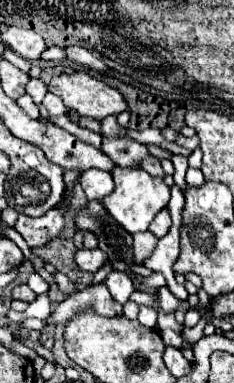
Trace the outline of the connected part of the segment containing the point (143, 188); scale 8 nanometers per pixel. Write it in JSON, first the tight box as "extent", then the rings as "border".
{"extent":[102,166,170,234],"border":[[[114,166],[110,174],[114,178],[114,192],[102,200],[106,212],[130,234],[148,230],[150,222],[160,212],[160,208],[168,206],[170,188],[164,184],[164,180],[150,176],[146,170],[140,170],[140,168]]]}

